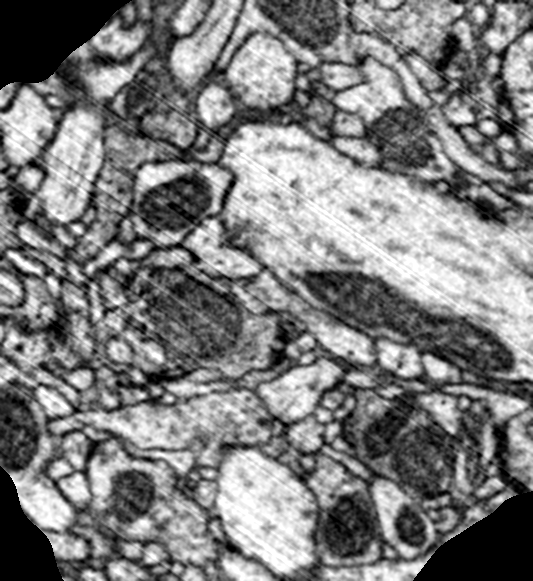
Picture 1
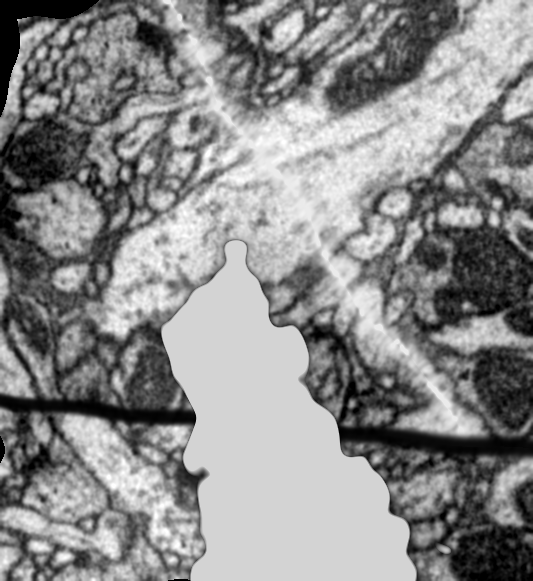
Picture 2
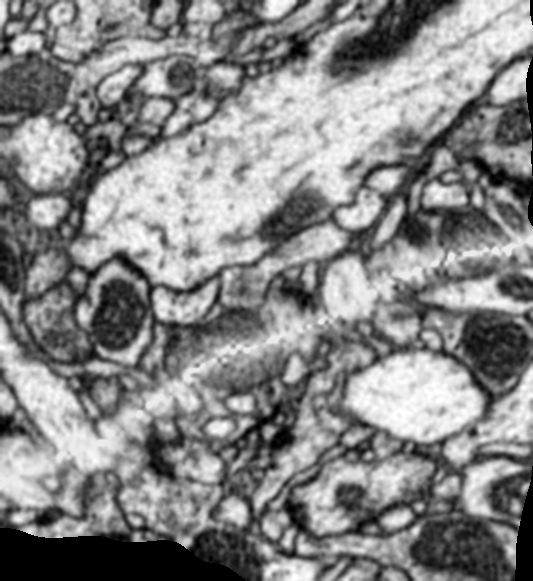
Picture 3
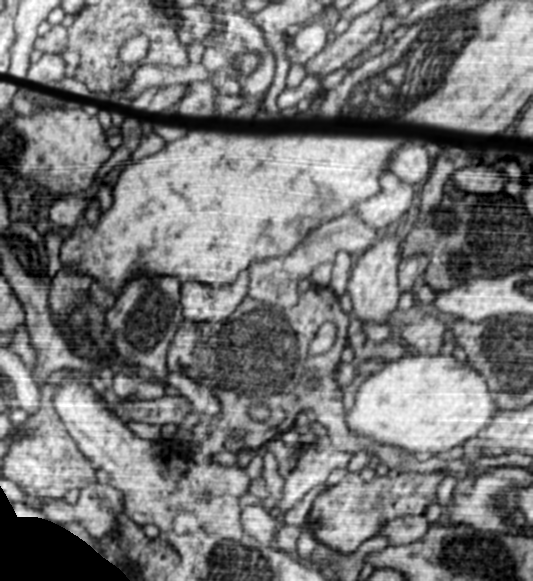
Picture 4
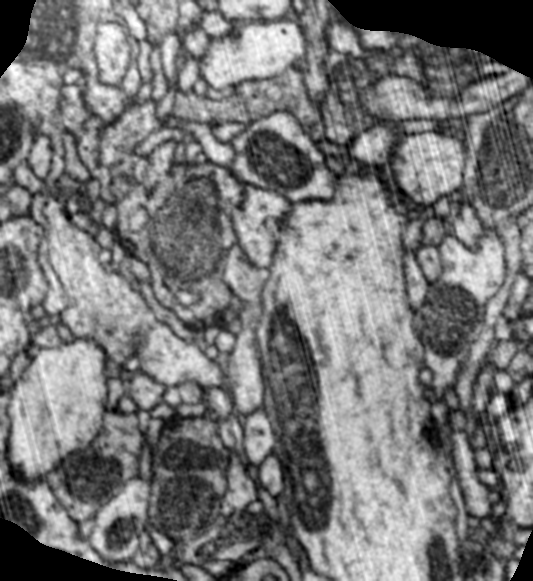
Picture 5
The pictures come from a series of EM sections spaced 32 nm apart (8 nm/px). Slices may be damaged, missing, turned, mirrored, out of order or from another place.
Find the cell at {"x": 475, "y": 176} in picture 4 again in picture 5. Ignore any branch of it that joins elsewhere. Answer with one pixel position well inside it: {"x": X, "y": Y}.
{"x": 240, "y": 490}

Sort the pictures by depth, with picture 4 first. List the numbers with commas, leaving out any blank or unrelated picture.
4, 2, 3, 1, 5

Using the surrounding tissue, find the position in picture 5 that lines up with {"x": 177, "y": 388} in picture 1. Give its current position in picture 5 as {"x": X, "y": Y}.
{"x": 118, "y": 257}

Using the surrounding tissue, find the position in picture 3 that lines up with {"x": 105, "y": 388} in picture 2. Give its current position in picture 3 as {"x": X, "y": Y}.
{"x": 71, "y": 321}

